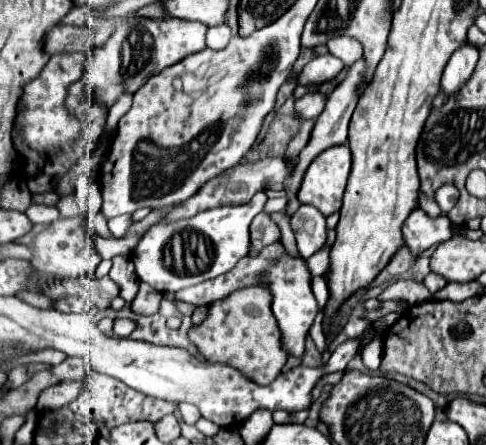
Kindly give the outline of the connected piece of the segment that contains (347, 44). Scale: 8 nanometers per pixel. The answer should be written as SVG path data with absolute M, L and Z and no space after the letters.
M347 36L331 38L327 42L327 48L329 48L329 54L343 60L345 66L351 66L353 62L357 62L363 56L363 48L359 46L359 42L355 42L353 38L347 38Z

